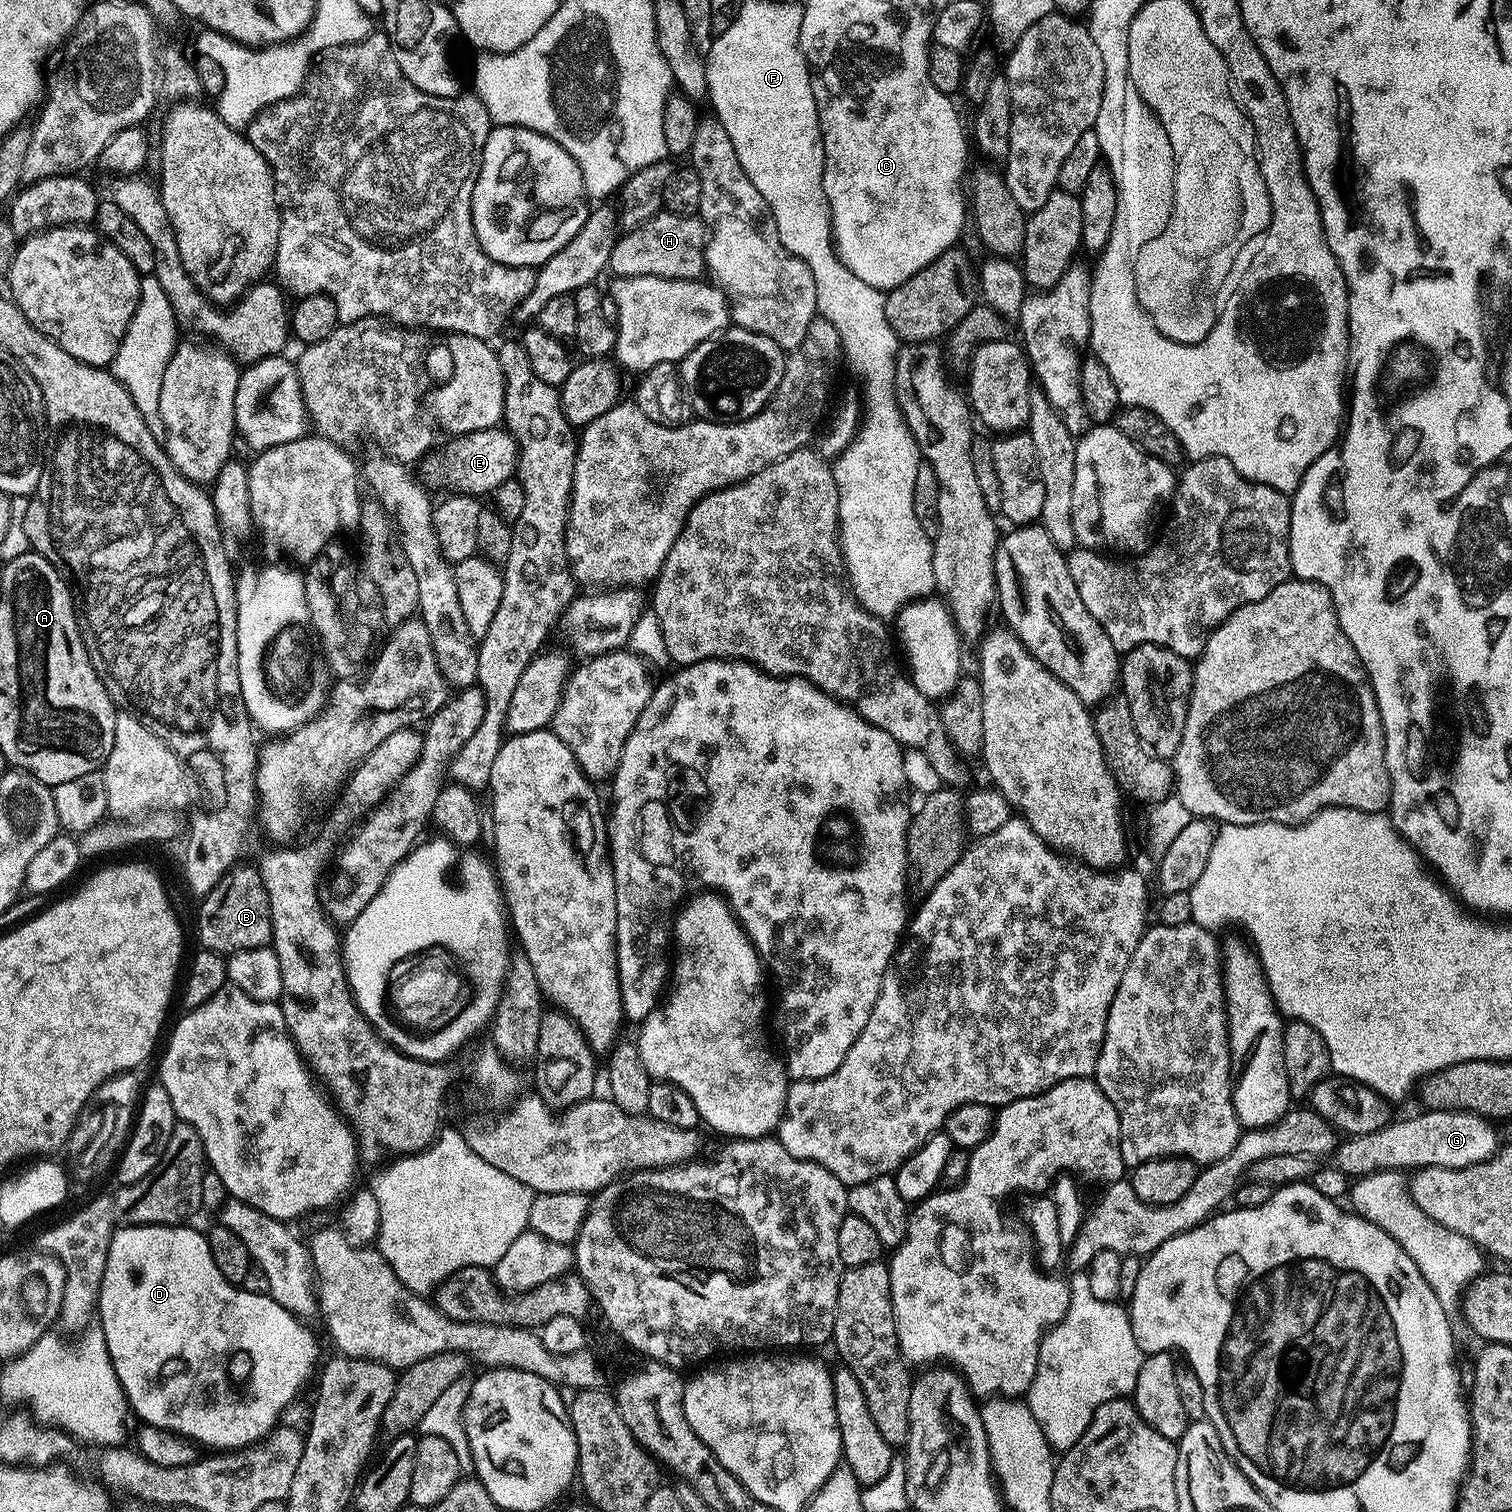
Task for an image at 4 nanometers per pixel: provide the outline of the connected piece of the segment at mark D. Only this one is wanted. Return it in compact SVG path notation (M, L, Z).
M143 1224L137 1228L120 1226L113 1231L110 1250L106 1258L106 1270L102 1274L100 1303L98 1305L98 1328L104 1334L106 1350L114 1366L116 1381L122 1386L127 1407L136 1411L137 1421L161 1428L166 1432L191 1442L193 1445L205 1444L208 1450L244 1450L260 1443L277 1431L276 1423L280 1415L296 1400L296 1395L304 1388L308 1379L313 1379L318 1368L320 1344L316 1336L299 1320L300 1316L289 1309L284 1309L269 1295L250 1294L243 1286L228 1284L226 1278L214 1266L210 1254L207 1235L203 1231L195 1232L189 1226L170 1224Z

